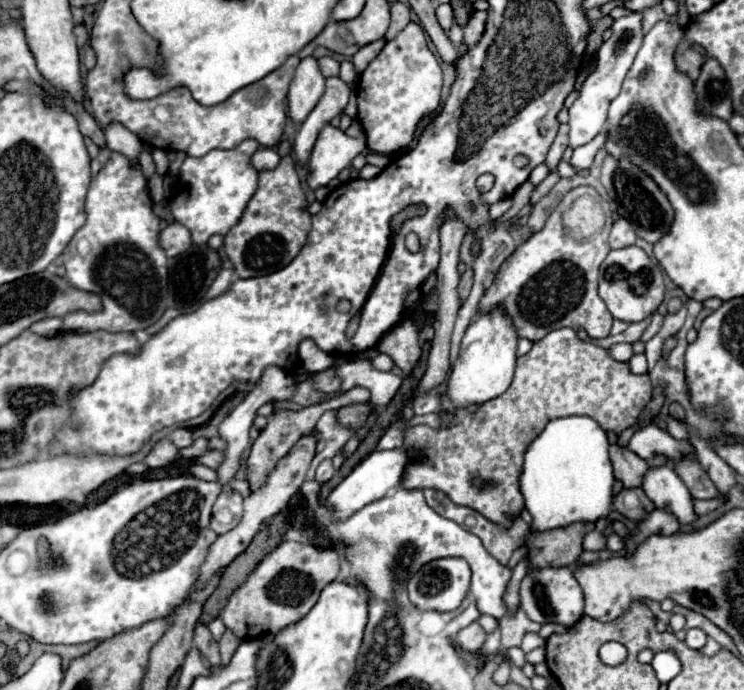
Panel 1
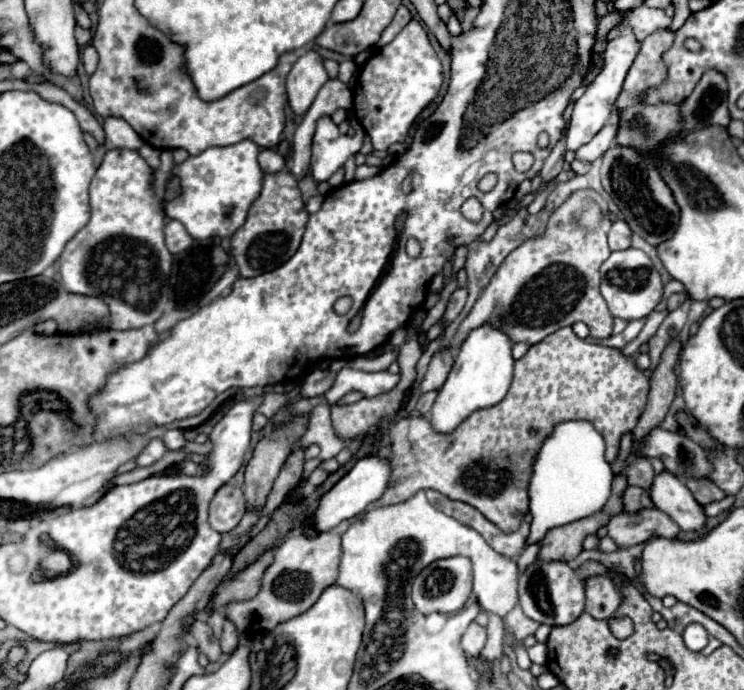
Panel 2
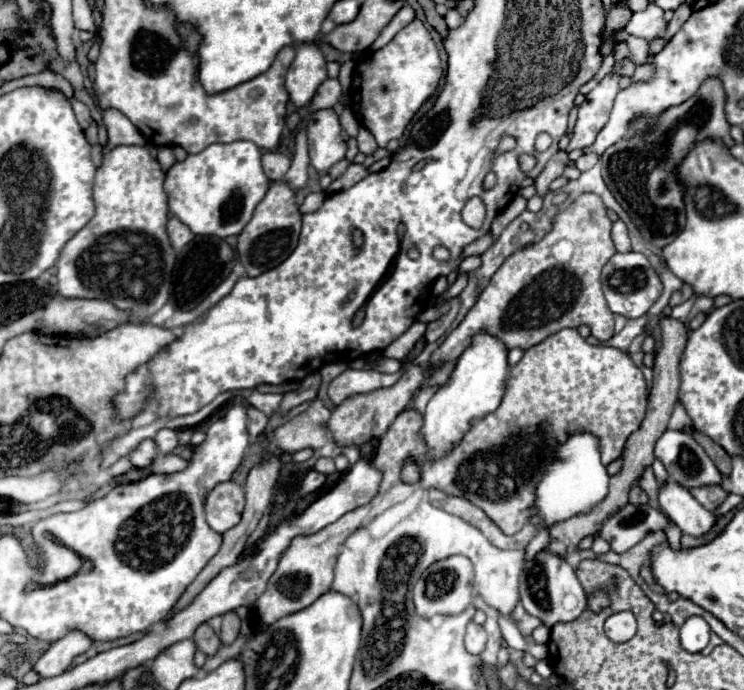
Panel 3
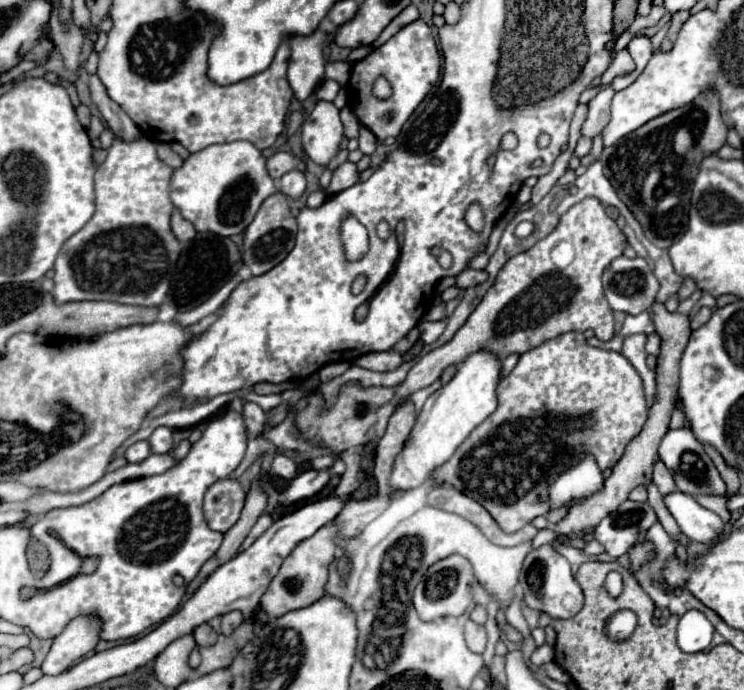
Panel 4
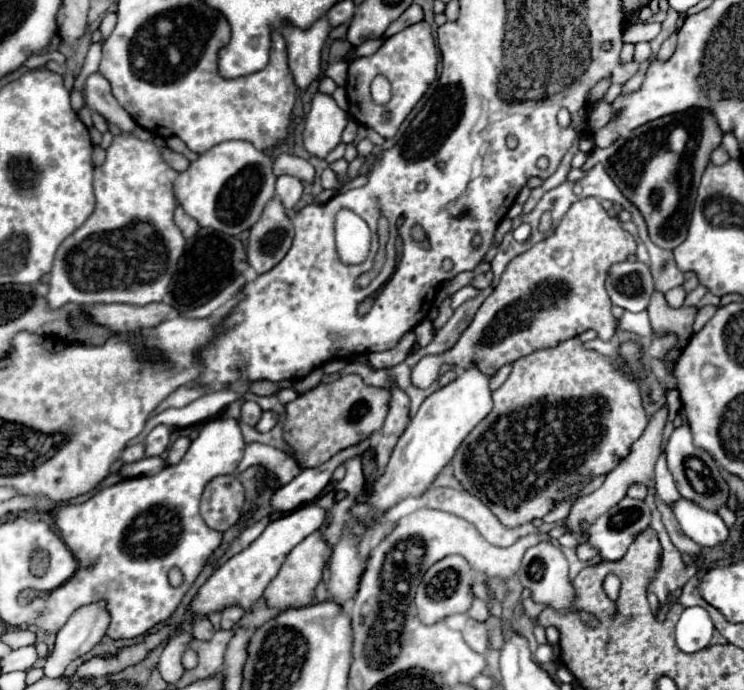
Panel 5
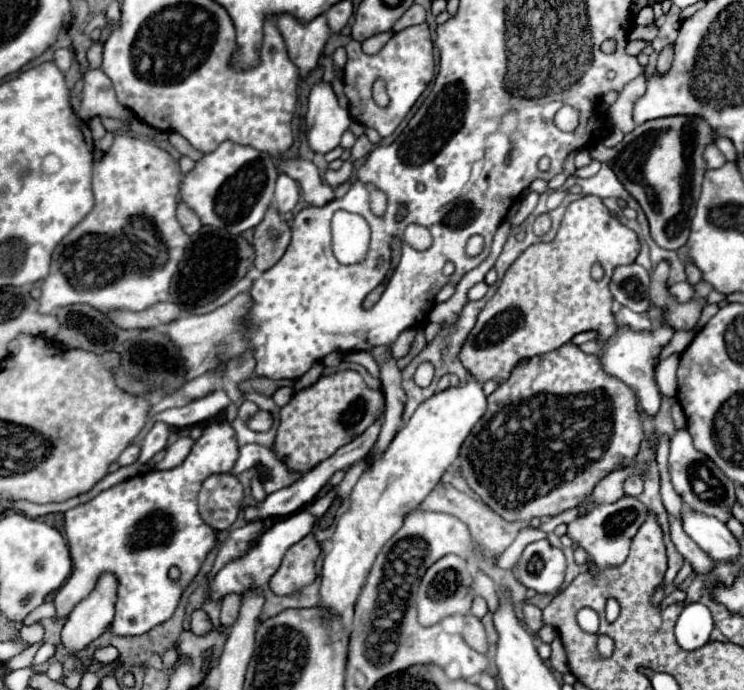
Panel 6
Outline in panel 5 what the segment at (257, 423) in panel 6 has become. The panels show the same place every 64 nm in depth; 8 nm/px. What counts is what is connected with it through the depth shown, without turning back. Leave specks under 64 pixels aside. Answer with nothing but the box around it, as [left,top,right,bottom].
[254,412,278,432]

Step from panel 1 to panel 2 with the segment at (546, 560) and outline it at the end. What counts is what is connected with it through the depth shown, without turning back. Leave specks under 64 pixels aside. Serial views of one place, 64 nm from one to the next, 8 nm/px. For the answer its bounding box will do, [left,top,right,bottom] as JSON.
[540,474,628,562]

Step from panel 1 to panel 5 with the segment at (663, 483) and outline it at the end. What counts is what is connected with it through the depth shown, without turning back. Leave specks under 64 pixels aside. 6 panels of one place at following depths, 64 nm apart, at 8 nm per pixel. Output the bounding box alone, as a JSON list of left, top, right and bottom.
[672,498,728,548]

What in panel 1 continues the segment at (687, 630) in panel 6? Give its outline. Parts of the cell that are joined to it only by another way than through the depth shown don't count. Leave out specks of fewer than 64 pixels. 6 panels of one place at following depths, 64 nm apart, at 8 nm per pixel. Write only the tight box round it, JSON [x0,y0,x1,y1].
[684,628,706,650]

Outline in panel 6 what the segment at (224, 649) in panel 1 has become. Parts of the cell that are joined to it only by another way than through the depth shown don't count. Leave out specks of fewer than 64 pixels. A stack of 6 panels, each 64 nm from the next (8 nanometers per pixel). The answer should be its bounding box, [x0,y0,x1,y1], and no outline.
[220,594,240,626]

